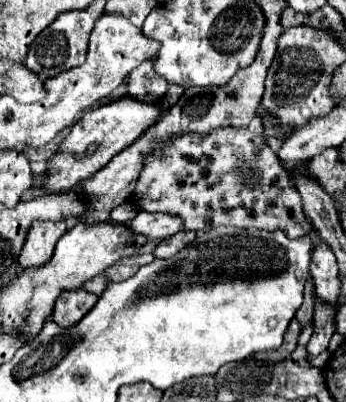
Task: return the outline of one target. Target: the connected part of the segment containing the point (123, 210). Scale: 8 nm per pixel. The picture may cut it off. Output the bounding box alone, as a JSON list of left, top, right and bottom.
[110,202,137,224]

